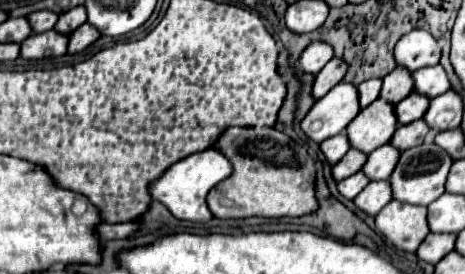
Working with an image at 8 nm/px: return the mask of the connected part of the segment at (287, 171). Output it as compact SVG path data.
M228 128L218 150L232 162L234 174L208 194L208 208L224 220L238 218L296 218L318 210L316 164L304 146L298 146L276 128Z

